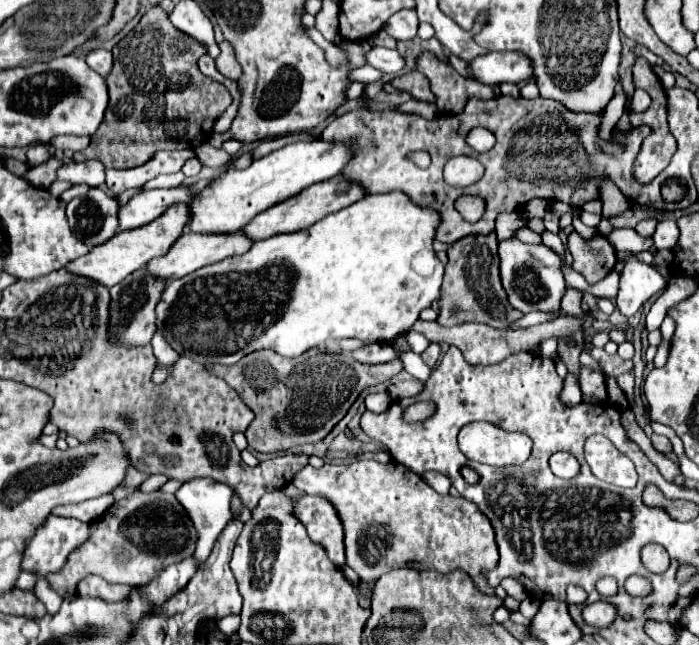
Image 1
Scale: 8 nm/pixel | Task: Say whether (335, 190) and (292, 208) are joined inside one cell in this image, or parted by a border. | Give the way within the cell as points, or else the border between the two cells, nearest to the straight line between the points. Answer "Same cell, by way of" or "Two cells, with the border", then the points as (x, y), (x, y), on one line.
Same cell, by way of (312, 192)

